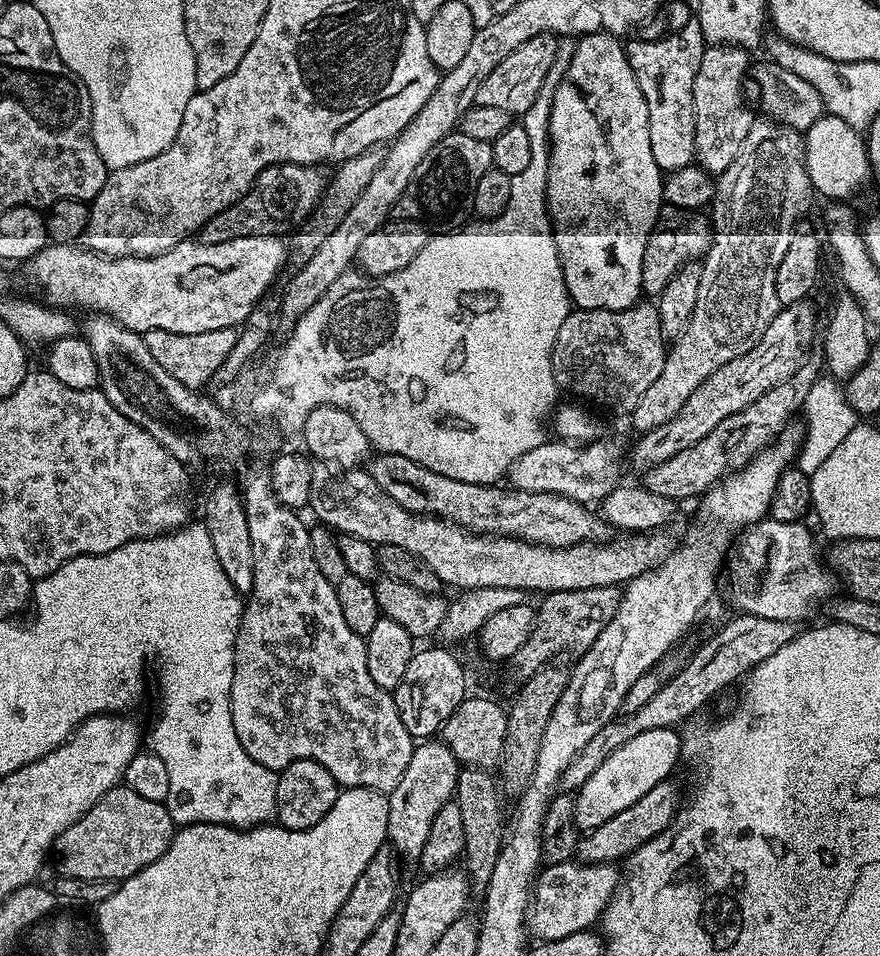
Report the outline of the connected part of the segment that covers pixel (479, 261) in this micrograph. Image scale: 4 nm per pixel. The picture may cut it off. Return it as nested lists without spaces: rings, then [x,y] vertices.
[[[555,75],[548,76],[544,79],[542,90],[538,94],[538,98],[534,98],[534,102],[530,107],[522,113],[522,123],[526,134],[530,138],[530,162],[526,166],[526,170],[522,170],[522,174],[514,174],[512,176],[512,202],[508,205],[508,209],[504,211],[502,218],[487,221],[484,228],[472,228],[468,226],[463,229],[462,234],[444,234],[439,237],[440,244],[437,244],[434,238],[430,238],[426,242],[426,246],[422,246],[421,252],[415,256],[414,262],[410,262],[410,266],[402,266],[402,270],[398,270],[394,274],[386,274],[380,276],[380,288],[396,288],[396,296],[402,296],[402,318],[398,318],[382,336],[372,336],[372,328],[364,328],[364,336],[356,336],[356,320],[332,320],[332,328],[324,328],[324,336],[340,336],[340,328],[348,328],[348,336],[340,336],[340,344],[348,344],[348,352],[364,352],[364,344],[374,344],[368,346],[366,352],[366,392],[372,392],[372,406],[366,408],[360,414],[360,425],[365,434],[368,435],[368,443],[377,453],[389,452],[390,454],[402,454],[402,458],[410,458],[412,462],[418,462],[418,466],[426,466],[428,470],[434,470],[434,474],[446,474],[446,478],[458,478],[458,482],[474,482],[475,484],[491,484],[495,485],[496,480],[505,475],[508,469],[511,468],[518,458],[522,458],[522,454],[526,454],[530,450],[534,450],[537,446],[545,443],[546,436],[544,436],[544,419],[551,417],[554,412],[554,405],[557,400],[554,393],[554,381],[552,379],[552,340],[558,338],[558,330],[560,324],[566,322],[568,313],[570,311],[570,301],[568,298],[568,291],[562,282],[560,275],[560,259],[558,258],[558,250],[554,243],[554,233],[552,231],[552,221],[548,218],[548,199],[546,198],[546,182],[548,181],[548,127],[550,126],[550,106],[552,105],[552,96],[556,93],[556,85],[558,83]]]

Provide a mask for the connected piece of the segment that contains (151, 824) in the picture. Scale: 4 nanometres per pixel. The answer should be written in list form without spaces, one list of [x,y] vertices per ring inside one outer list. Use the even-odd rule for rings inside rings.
[[[117,786],[109,790],[106,794],[102,794],[102,798],[98,798],[98,802],[85,816],[78,818],[78,822],[74,822],[74,826],[67,828],[66,831],[56,839],[54,845],[54,860],[56,856],[56,864],[60,867],[58,872],[59,875],[62,876],[69,876],[70,878],[110,878],[117,882],[123,882],[130,879],[134,874],[138,874],[146,866],[150,866],[150,862],[162,858],[162,854],[166,854],[166,850],[170,846],[170,842],[177,831],[177,821],[173,820],[172,816],[169,814],[167,803],[159,804],[158,802],[150,802],[150,798],[142,798],[142,794],[134,794],[134,790]]]

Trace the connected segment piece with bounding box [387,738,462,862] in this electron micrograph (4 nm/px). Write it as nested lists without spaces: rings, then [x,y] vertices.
[[[439,738],[425,739],[413,747],[410,766],[406,766],[402,782],[398,782],[398,786],[387,793],[387,843],[397,857],[404,859],[405,856],[412,862],[419,861],[422,846],[426,846],[426,838],[430,834],[430,825],[434,823],[434,814],[438,814],[438,810],[442,810],[442,806],[455,797],[461,767],[460,761],[450,754],[450,746],[446,746]]]

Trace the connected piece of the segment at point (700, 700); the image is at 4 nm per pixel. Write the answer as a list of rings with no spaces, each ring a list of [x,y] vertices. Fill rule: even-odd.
[[[736,614],[733,617],[733,620],[726,621],[697,650],[693,660],[691,657],[680,672],[674,674],[674,678],[664,683],[662,690],[658,690],[658,694],[654,694],[650,702],[638,706],[636,712],[624,712],[617,715],[615,720],[606,722],[606,726],[598,730],[598,734],[594,734],[594,738],[590,738],[590,742],[586,742],[586,746],[578,750],[578,754],[574,754],[570,766],[566,766],[560,779],[559,791],[561,793],[579,792],[586,778],[590,778],[590,774],[594,774],[594,770],[598,770],[598,766],[602,766],[602,762],[606,762],[606,758],[610,758],[610,754],[618,750],[618,746],[626,746],[630,738],[638,738],[638,734],[646,730],[675,729],[680,726],[676,724],[690,719],[707,700],[714,699],[723,688],[734,683],[736,679],[737,683],[747,676],[752,669],[766,662],[770,654],[778,654],[782,646],[794,642],[794,638],[802,631],[801,625],[797,622],[777,622],[774,618],[758,618],[752,614]]]

